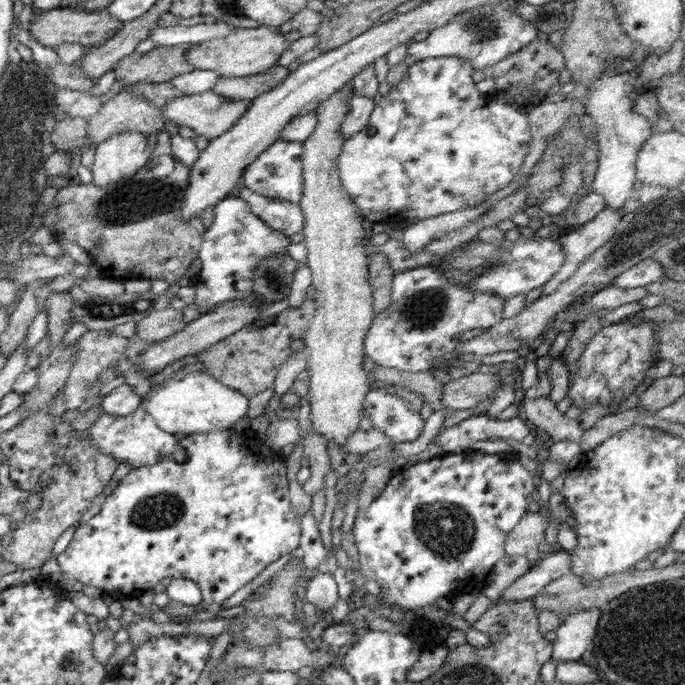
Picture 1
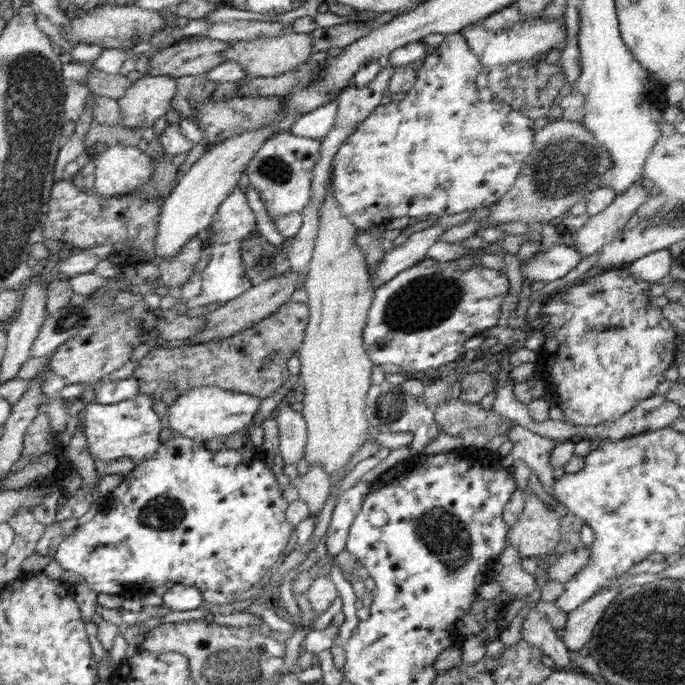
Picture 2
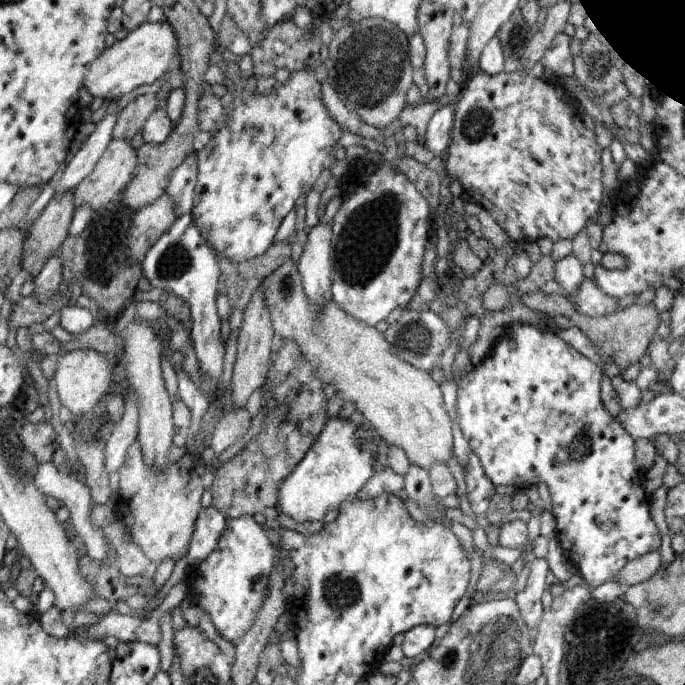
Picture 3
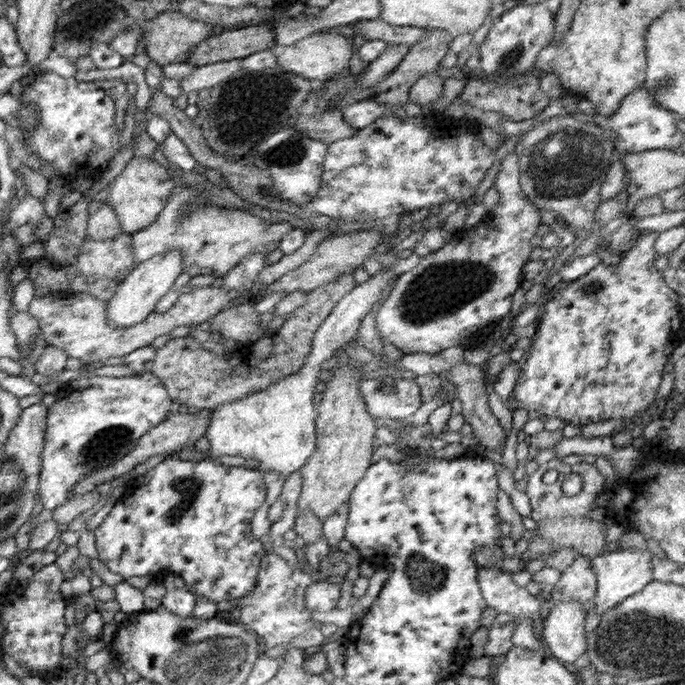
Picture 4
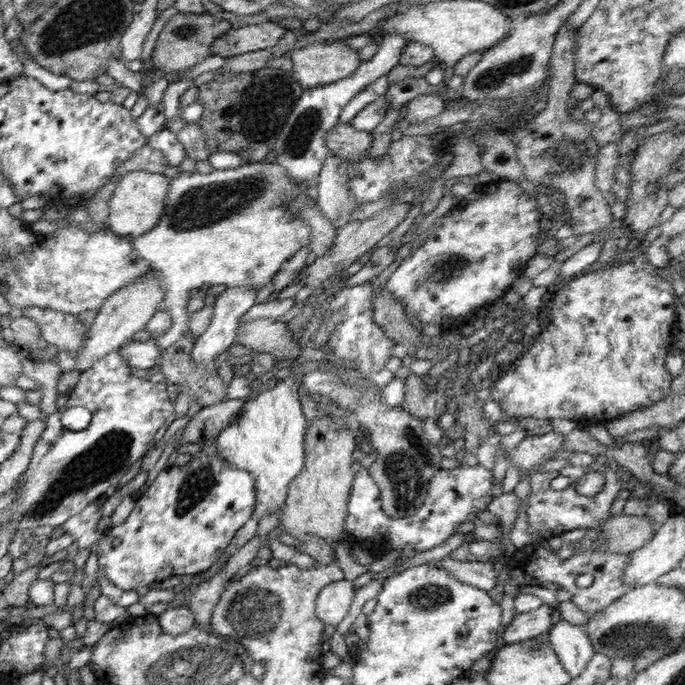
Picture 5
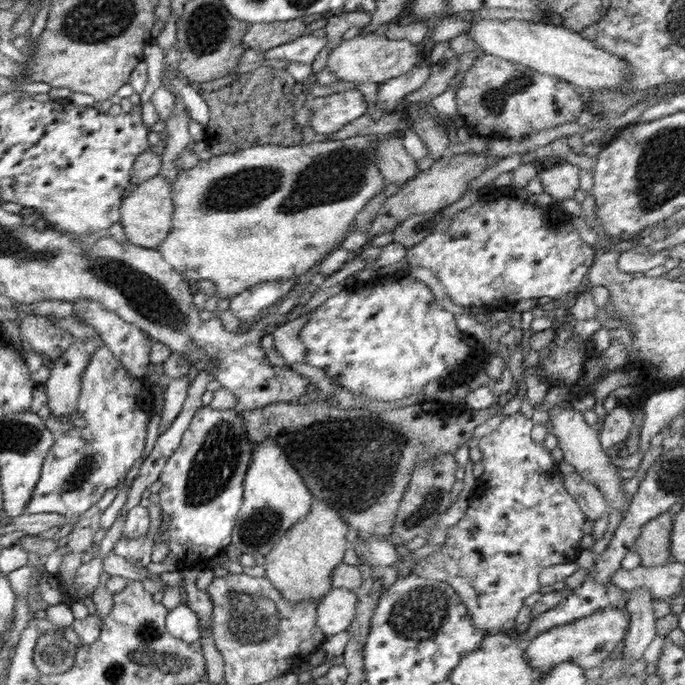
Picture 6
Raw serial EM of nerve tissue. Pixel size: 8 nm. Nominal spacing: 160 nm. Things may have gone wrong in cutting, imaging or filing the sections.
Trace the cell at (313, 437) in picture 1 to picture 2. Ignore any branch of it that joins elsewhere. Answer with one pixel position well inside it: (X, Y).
(315, 488)

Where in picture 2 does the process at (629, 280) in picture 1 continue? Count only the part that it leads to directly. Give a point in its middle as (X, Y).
(652, 268)

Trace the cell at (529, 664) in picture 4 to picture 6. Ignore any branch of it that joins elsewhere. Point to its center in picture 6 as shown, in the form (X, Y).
(499, 668)

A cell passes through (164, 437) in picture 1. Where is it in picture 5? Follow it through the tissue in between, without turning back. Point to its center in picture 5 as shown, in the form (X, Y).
(66, 473)

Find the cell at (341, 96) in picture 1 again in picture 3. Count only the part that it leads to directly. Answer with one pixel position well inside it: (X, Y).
(405, 403)

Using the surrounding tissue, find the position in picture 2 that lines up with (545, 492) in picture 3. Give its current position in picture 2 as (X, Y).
(377, 587)

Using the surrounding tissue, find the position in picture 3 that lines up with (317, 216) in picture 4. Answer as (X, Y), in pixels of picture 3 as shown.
(231, 276)

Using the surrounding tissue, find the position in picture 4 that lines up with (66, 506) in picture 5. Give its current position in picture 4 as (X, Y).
(61, 491)

